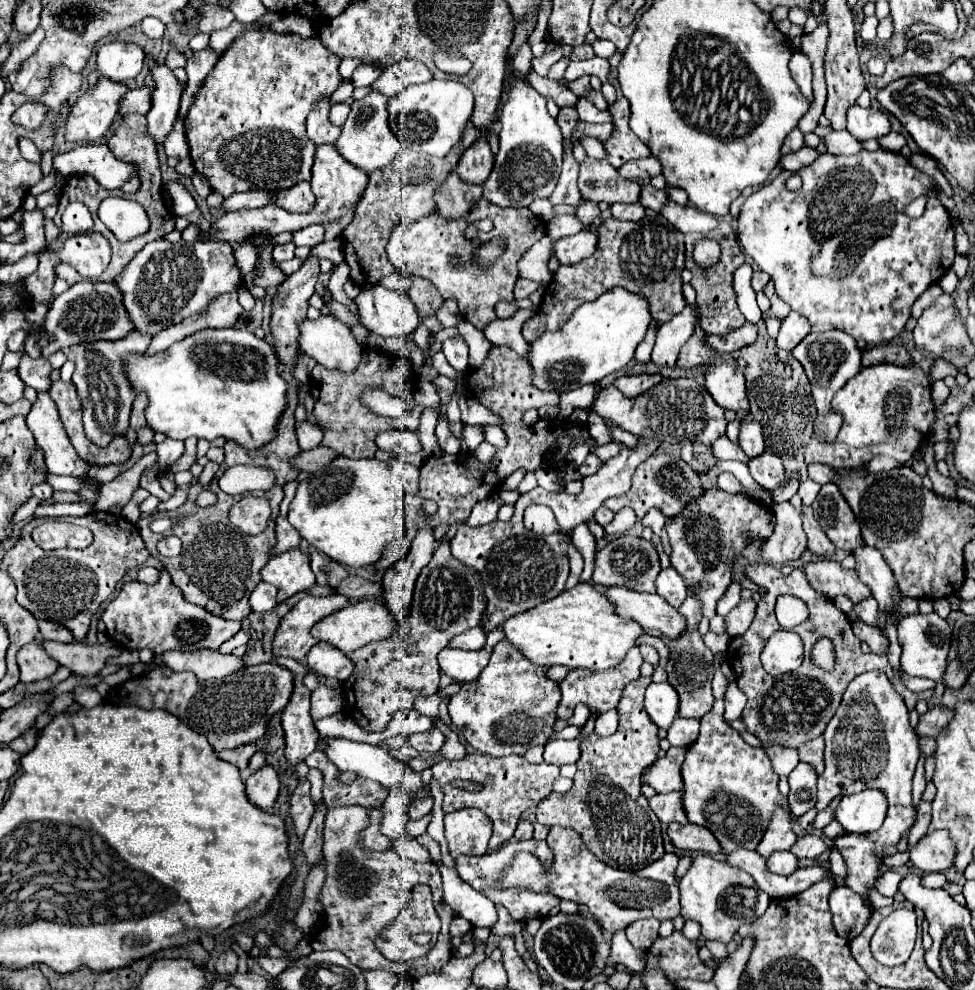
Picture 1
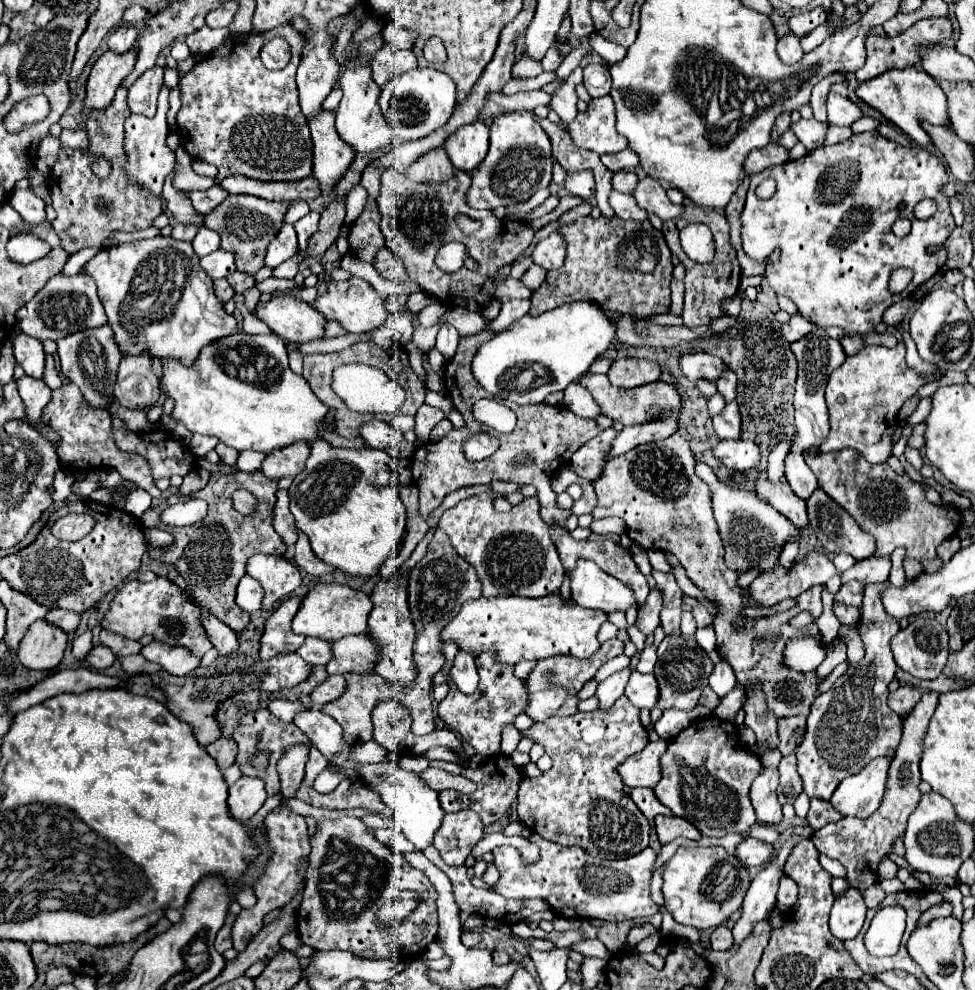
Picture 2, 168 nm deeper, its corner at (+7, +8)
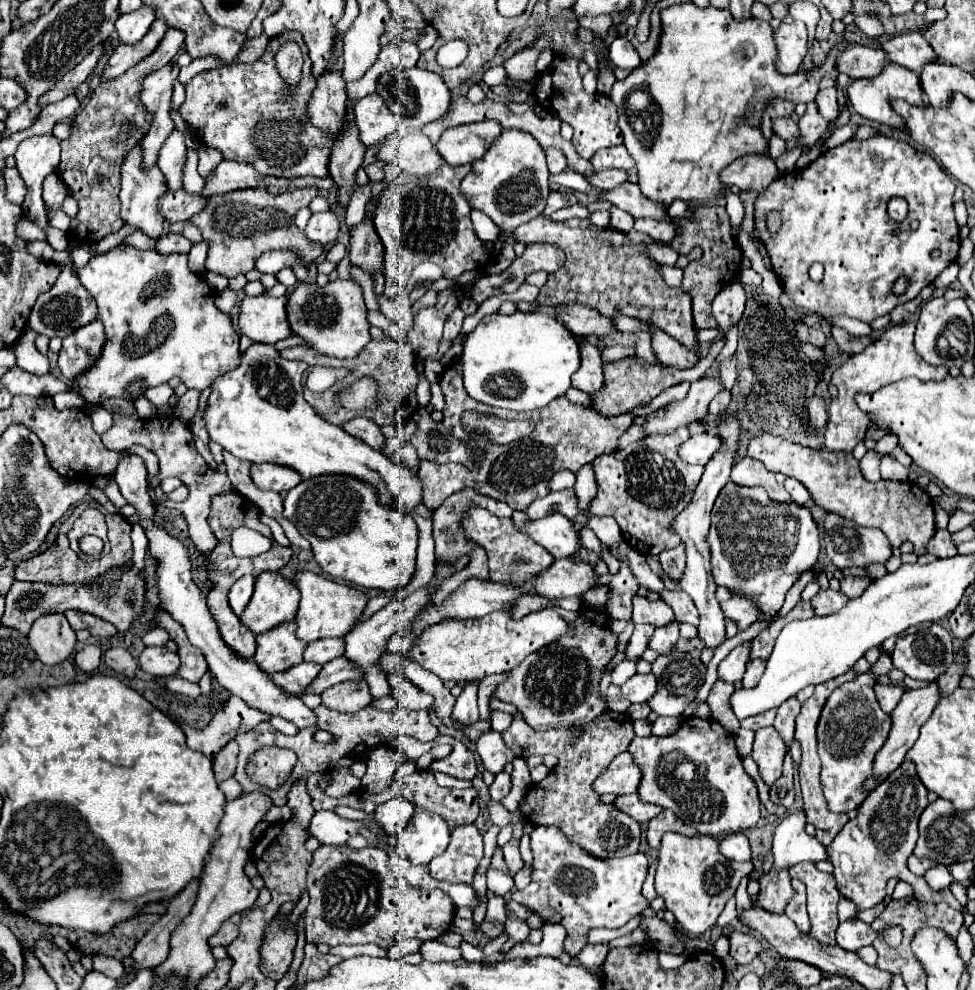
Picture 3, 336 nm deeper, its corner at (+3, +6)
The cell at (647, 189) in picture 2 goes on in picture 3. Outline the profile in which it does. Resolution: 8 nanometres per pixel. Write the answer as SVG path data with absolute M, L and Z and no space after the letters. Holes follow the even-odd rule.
M623 182L621 186L615 186L613 190L605 190L601 194L601 200L607 200L609 204L629 212L633 218L655 218L655 220L661 220L661 218L667 216L665 206L645 198L641 194L639 186L631 184L631 182Z

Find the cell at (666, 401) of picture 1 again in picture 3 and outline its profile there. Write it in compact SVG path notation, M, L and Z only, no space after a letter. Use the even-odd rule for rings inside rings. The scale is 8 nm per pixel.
M581 338L581 366L571 378L571 386L579 388L587 394L599 390L603 386L603 372L601 372L601 352L597 346L589 344Z

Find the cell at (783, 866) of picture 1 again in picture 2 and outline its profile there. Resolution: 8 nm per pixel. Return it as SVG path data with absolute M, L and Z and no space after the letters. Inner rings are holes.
M745 838L739 848L737 848L737 856L745 866L763 866L773 858L773 844L767 844L763 840L757 838Z

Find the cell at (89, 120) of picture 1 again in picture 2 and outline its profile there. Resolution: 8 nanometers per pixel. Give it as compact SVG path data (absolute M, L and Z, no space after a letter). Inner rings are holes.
M135 50L125 54L113 54L113 52L101 54L87 78L85 108L87 110L107 108L113 102L117 88L131 74L135 60L137 60Z

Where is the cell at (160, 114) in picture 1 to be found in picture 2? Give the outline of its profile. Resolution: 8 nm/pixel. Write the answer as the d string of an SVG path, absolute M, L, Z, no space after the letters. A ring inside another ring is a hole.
M163 84L159 92L159 104L153 118L131 114L125 122L125 150L127 150L127 174L135 184L147 186L155 196L161 196L163 180L175 166L175 154L165 146L165 138L169 134L167 126L167 110L169 110L169 88Z

